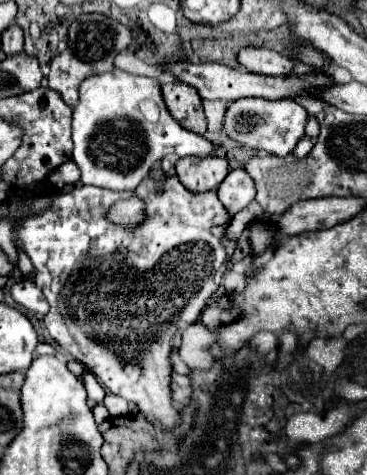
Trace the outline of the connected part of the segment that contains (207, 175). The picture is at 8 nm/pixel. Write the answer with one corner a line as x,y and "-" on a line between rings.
181,157
175,165
177,177
189,191
211,191
227,177
227,161
223,157

